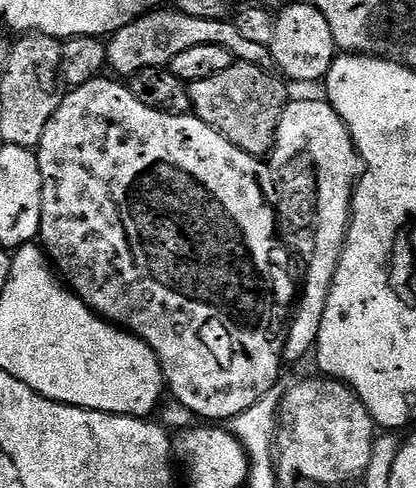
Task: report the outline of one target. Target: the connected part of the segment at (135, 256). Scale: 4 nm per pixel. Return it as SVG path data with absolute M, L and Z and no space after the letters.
M104 75L95 77L90 83L82 83L65 92L60 98L58 111L54 111L50 123L46 123L42 131L42 139L35 150L42 171L39 244L48 254L55 272L96 316L136 334L152 348L164 373L167 392L176 396L173 397L175 404L186 407L197 418L205 417L203 420L208 423L231 422L277 388L280 365L285 364L284 338L290 314L298 300L284 295L284 299L278 301L270 279L264 281L260 279L264 273L252 273L254 267L260 267L252 251L252 217L258 217L258 197L262 197L260 183L269 176L268 169L261 158L234 147L230 139L202 123L202 119L188 113L163 113L154 107L146 107L127 84L119 80L107 81L106 78Z

